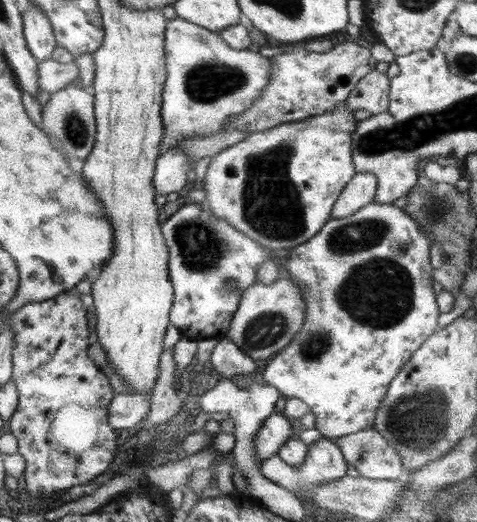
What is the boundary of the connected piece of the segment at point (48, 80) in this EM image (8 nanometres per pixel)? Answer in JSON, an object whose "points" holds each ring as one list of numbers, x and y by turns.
{"points":[[52,58,40,61,37,72,41,91,48,92,51,95,64,90,67,85,70,85,79,76,79,69,74,61,58,63]]}

